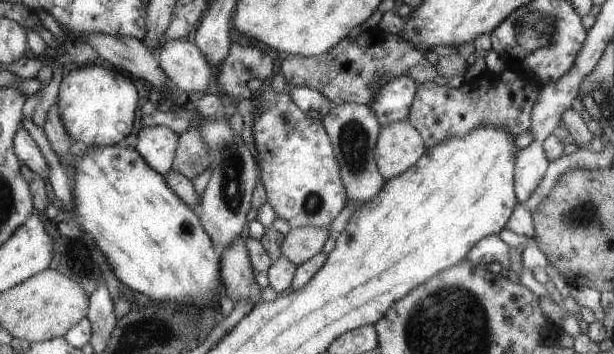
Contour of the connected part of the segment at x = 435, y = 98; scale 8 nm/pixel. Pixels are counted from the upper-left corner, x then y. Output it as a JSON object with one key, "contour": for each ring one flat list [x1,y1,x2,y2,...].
{"contour":[[485,71,460,88,437,85,435,82,420,84,409,121,420,130,427,147,433,147,449,138,464,136,479,124,503,126,514,134,529,131,531,111,536,103,539,85,527,83,522,77,503,83,498,76]]}

